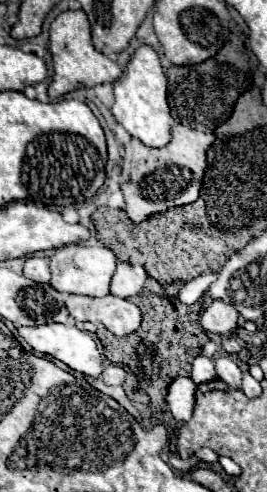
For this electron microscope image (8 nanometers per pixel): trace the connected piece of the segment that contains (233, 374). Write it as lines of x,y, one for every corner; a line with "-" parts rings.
218,357
214,365
216,365
218,379
222,379
232,389
240,389
242,387
242,371
234,361
230,361
226,357

